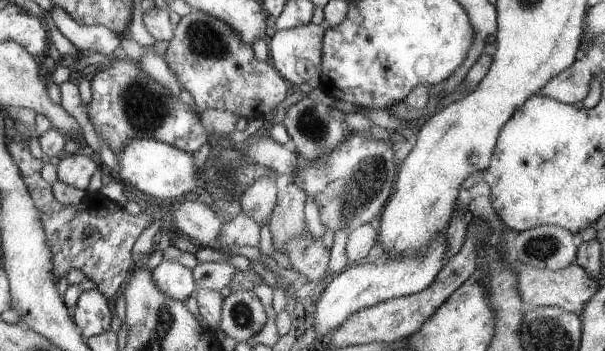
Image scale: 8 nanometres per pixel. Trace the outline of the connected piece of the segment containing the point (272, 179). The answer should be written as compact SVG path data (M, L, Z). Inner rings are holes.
M271 169L263 177L257 179L247 191L239 197L241 208L253 221L262 227L270 221L274 206L278 199L277 178L279 173Z

